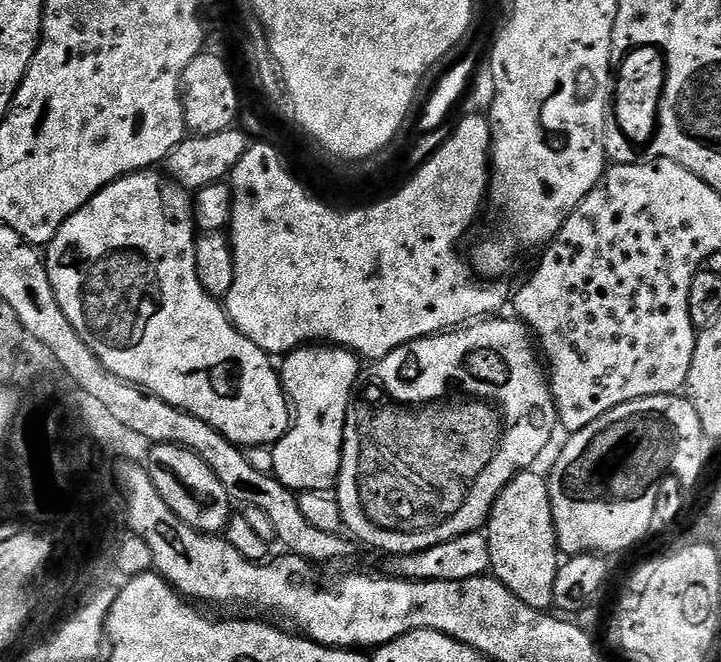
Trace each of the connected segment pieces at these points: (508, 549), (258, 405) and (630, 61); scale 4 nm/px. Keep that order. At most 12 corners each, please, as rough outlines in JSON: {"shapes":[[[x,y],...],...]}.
{"shapes":[[[525,470],[486,525],[491,575],[554,605],[562,563],[547,479]],[[107,184],[46,248],[110,374],[241,449],[293,413],[198,282],[189,189]],[[663,44],[614,57],[612,112],[626,145],[655,135]]]}

